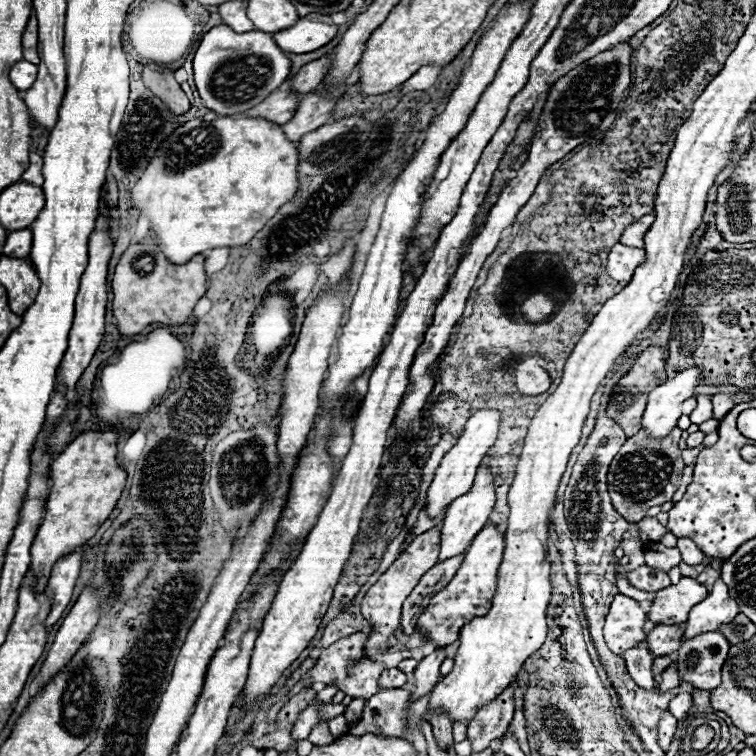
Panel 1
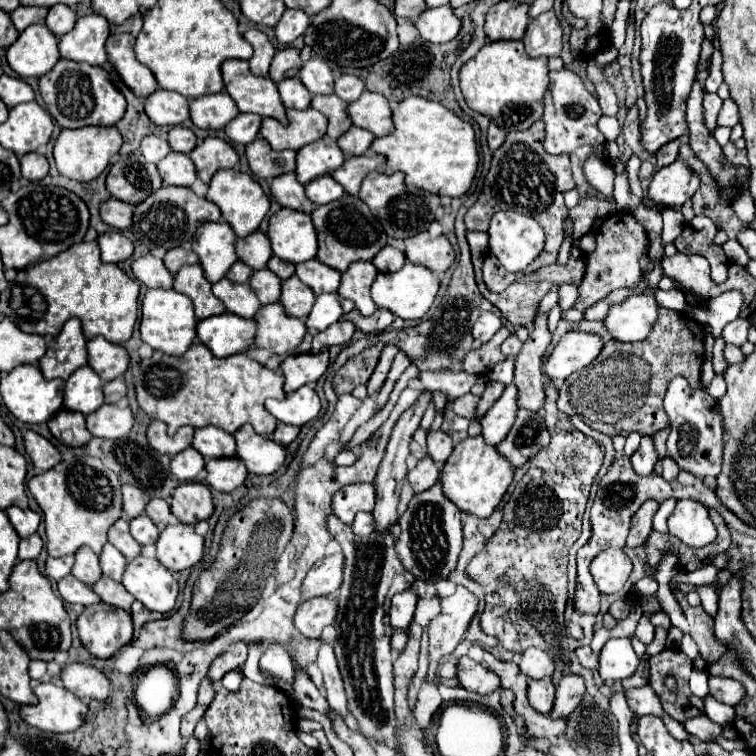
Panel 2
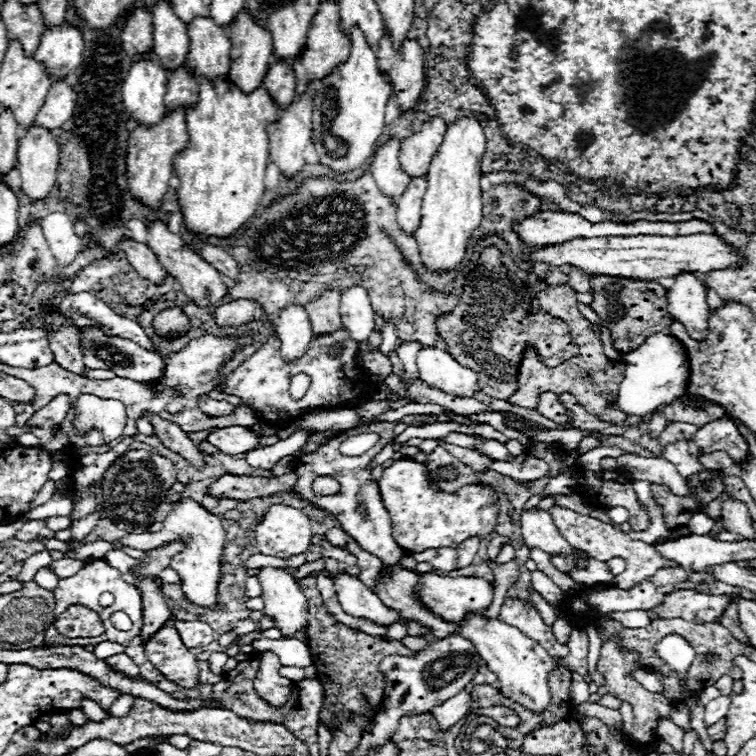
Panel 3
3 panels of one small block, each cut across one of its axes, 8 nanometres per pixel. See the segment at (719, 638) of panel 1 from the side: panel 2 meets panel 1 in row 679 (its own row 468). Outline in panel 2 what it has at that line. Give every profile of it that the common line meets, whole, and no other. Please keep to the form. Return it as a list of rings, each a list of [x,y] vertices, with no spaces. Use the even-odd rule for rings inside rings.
[[[676,376],[664,396],[664,410],[670,418],[670,436],[668,436],[668,456],[680,466],[698,478],[716,478],[722,466],[722,412],[718,400],[712,398],[706,390],[694,390],[690,384]]]

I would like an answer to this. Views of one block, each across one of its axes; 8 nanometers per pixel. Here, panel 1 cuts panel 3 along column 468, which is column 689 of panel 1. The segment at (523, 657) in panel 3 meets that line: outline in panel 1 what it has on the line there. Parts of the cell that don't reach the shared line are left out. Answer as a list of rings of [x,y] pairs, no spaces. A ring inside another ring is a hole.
[[[716,580],[710,594],[690,610],[684,638],[690,640],[692,636],[718,630],[722,624],[730,624],[736,614],[738,604],[728,596],[726,584],[722,584],[722,580]]]

